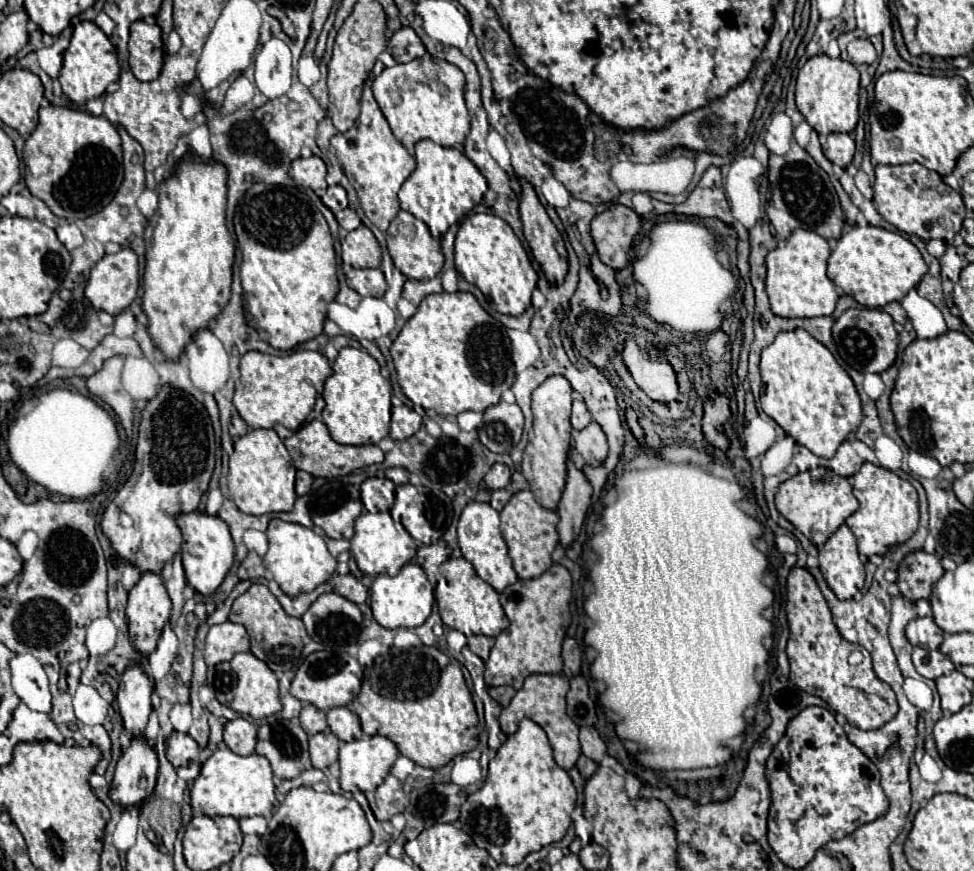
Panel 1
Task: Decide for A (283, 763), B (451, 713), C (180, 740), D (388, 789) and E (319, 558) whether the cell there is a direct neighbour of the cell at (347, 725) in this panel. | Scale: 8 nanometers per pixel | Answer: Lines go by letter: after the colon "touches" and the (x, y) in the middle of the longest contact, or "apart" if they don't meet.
A: apart
B: touches (358, 719)
C: apart
D: apart
E: apart

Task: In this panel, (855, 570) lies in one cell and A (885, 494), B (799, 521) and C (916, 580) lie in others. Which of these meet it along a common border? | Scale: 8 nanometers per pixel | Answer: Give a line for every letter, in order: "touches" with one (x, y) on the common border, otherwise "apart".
A: touches (855, 539)
B: touches (831, 534)
C: apart

